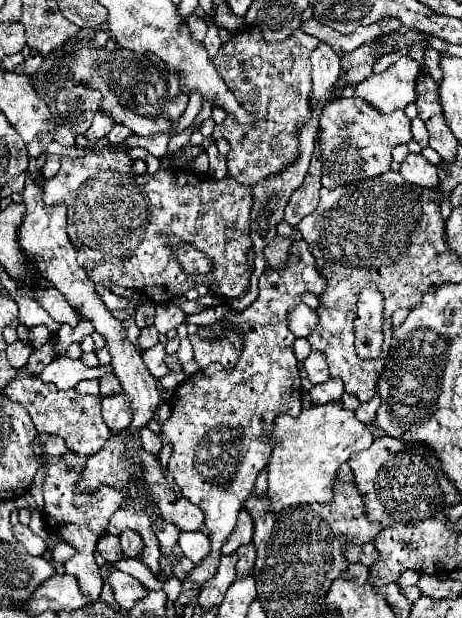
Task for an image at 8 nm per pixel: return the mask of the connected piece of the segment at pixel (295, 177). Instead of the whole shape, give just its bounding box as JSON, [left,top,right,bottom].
[225,105,323,311]

